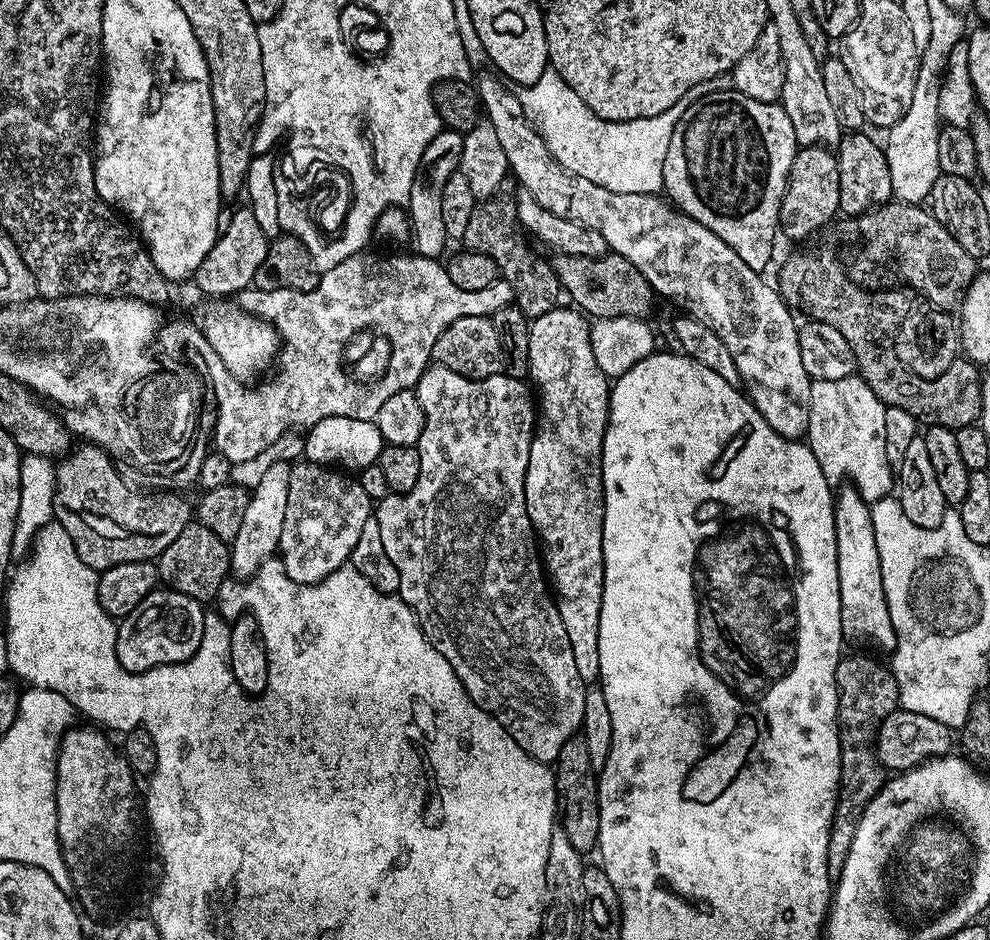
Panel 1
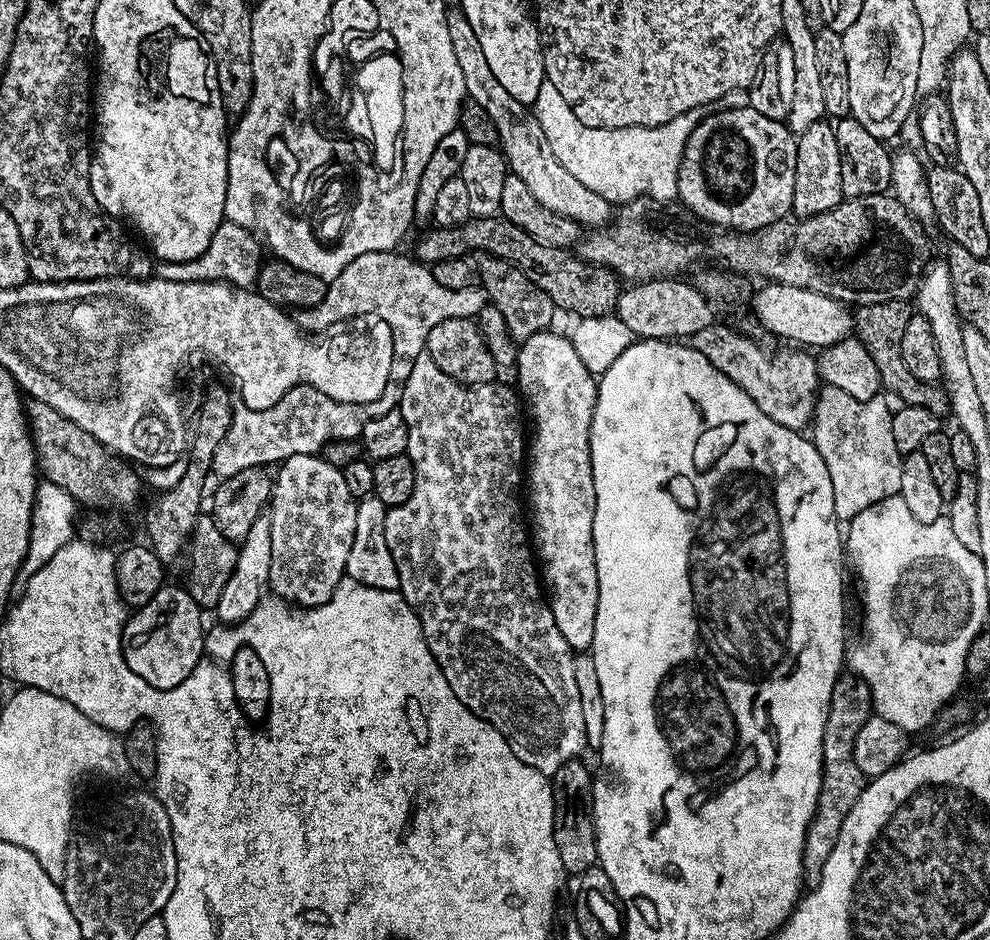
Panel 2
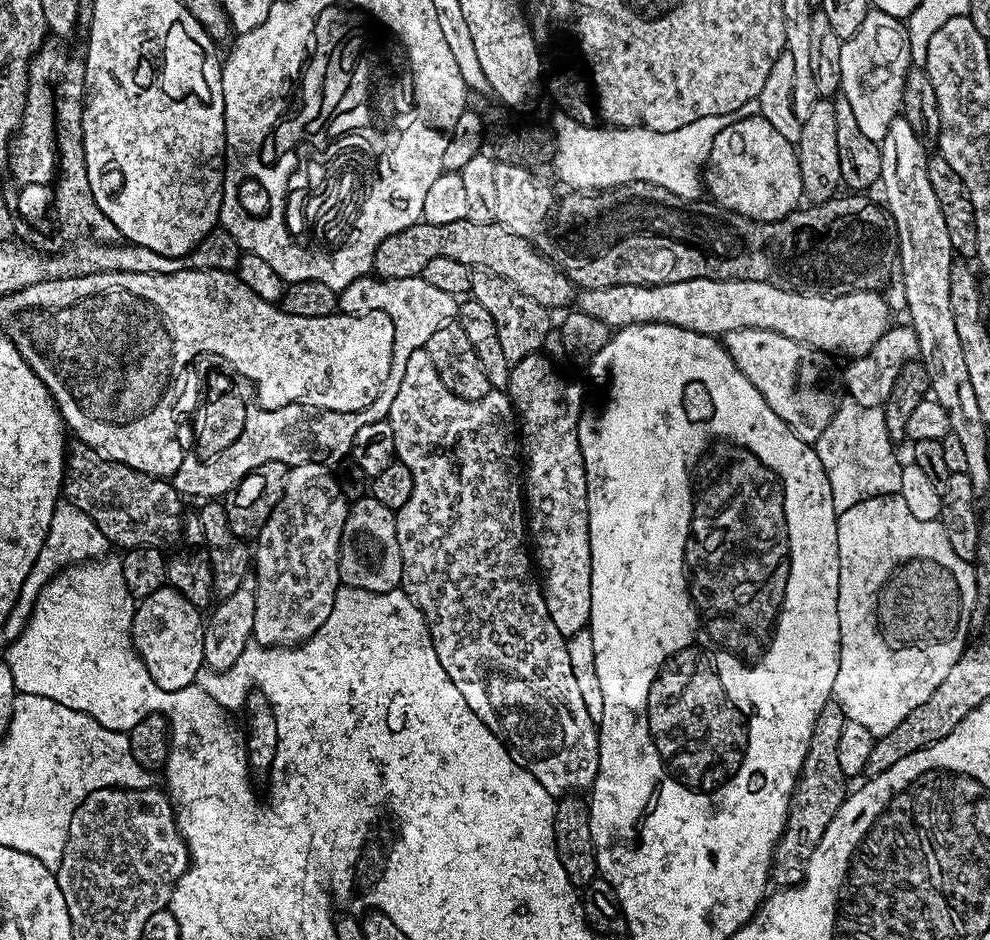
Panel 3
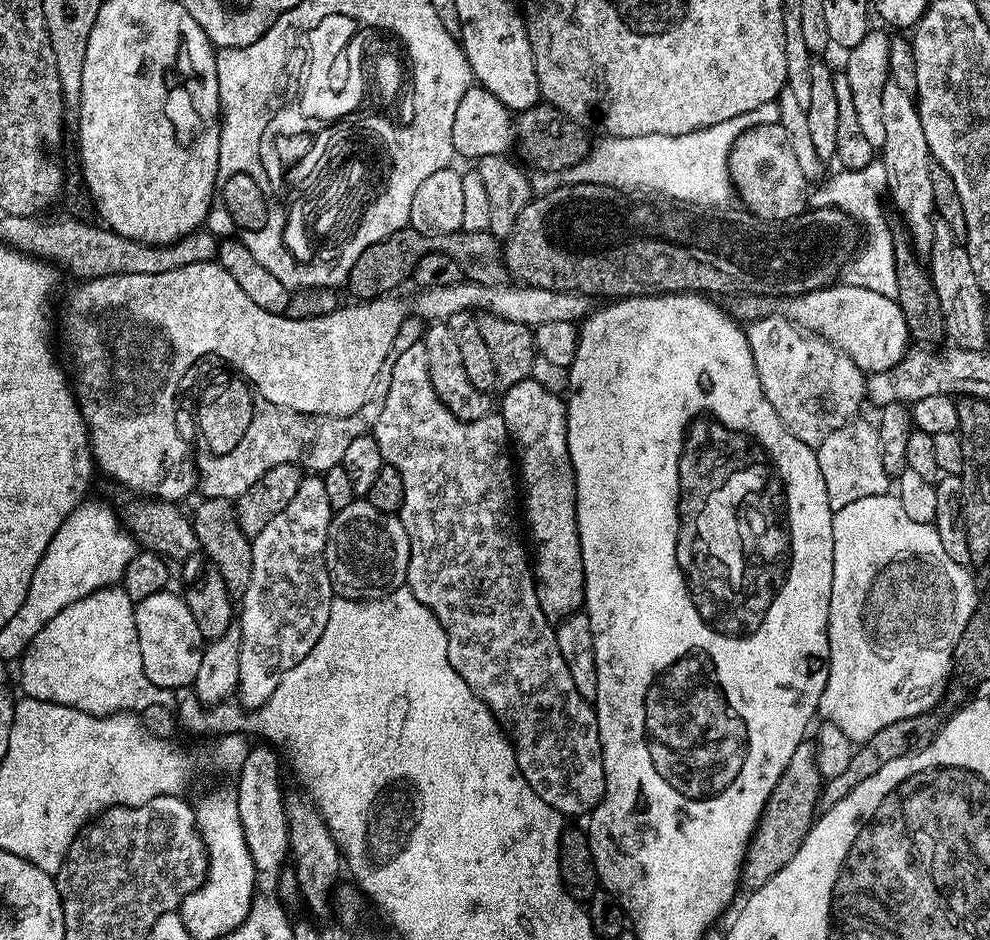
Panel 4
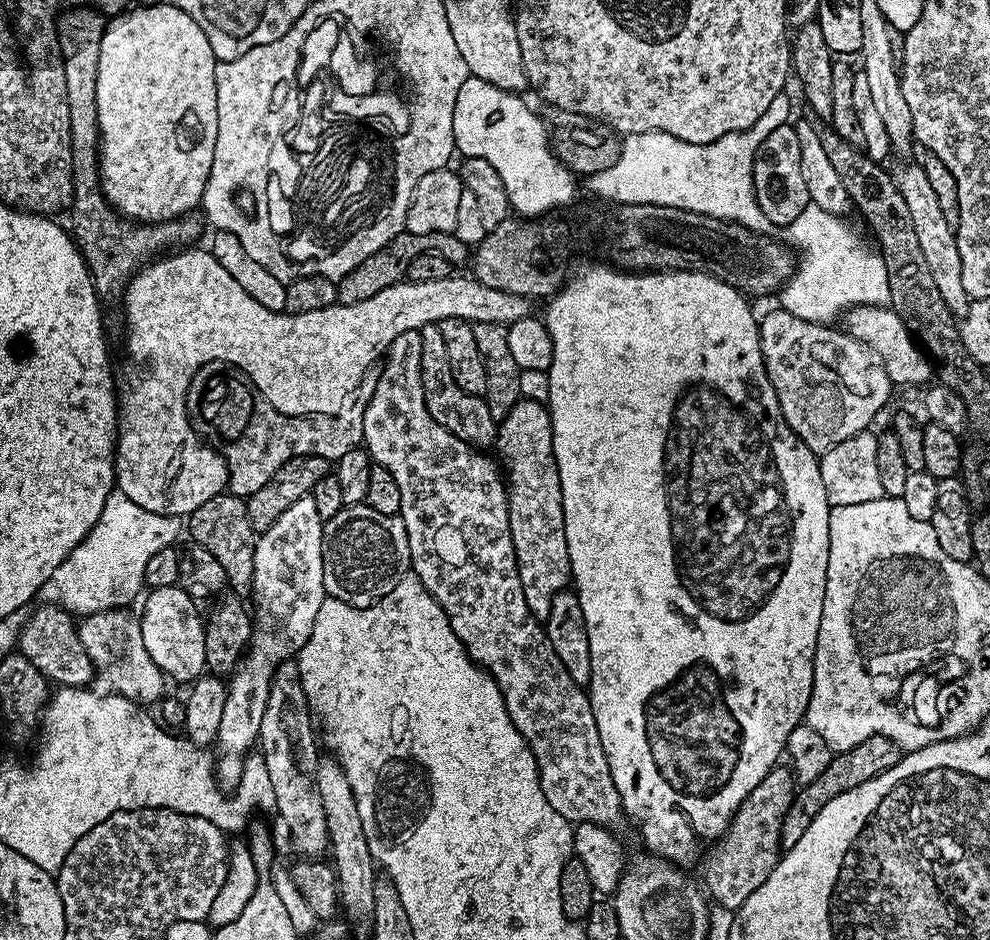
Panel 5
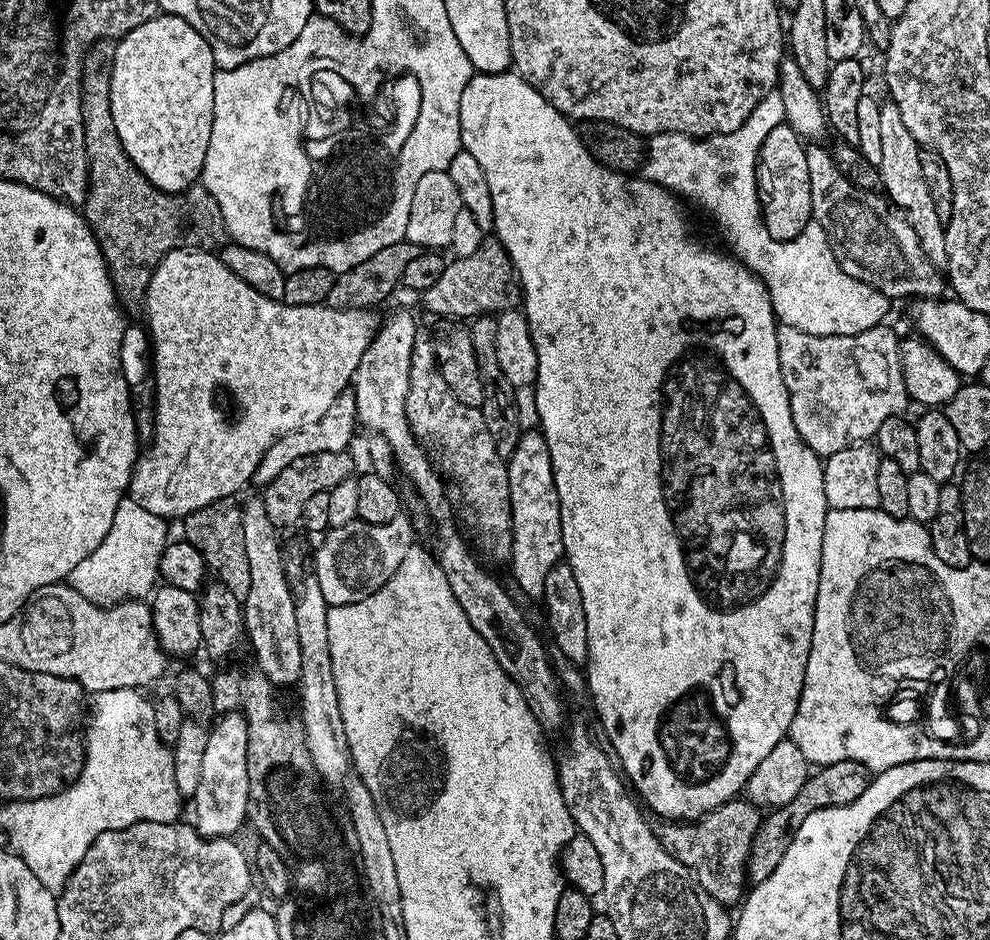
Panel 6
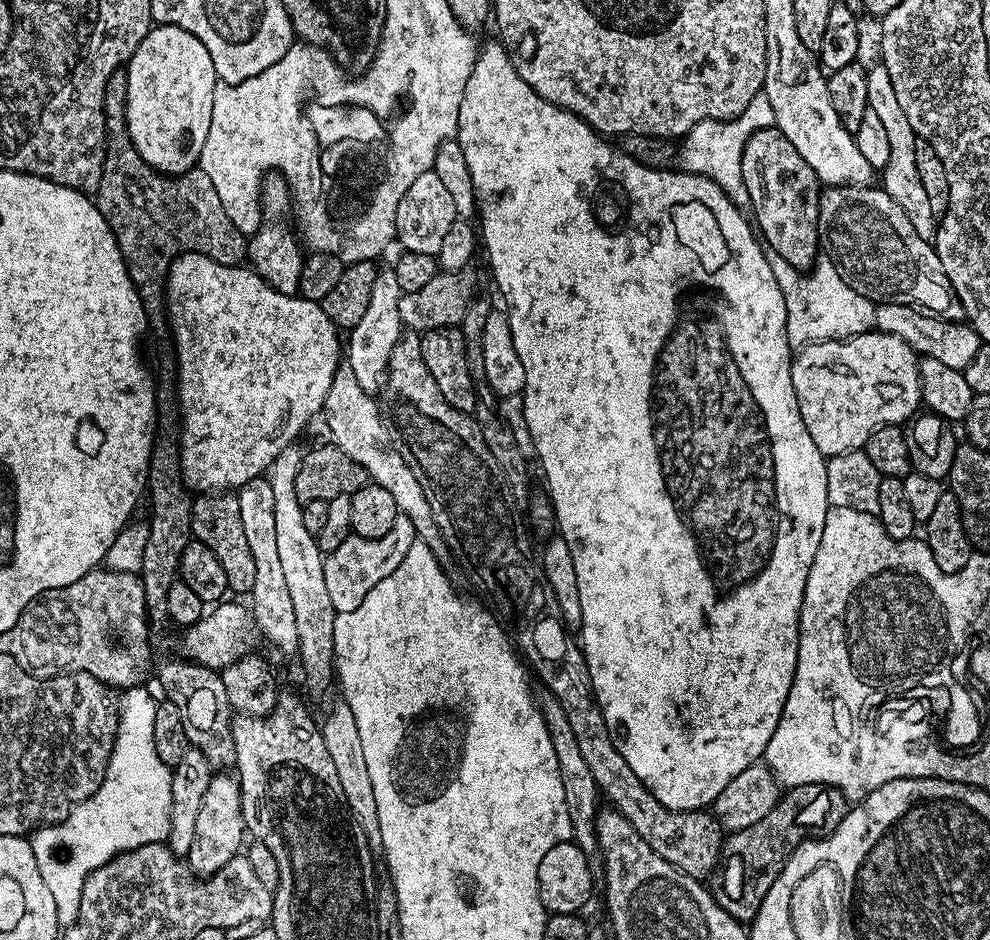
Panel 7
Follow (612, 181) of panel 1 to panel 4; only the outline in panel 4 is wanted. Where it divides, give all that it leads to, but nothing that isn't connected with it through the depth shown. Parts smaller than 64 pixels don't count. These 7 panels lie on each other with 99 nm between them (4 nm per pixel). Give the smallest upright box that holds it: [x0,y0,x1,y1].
[562,102,780,208]

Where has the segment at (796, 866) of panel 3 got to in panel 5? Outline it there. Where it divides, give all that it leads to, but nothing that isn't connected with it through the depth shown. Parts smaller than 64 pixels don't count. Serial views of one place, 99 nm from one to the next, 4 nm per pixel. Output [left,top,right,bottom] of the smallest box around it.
[703,767,798,910]

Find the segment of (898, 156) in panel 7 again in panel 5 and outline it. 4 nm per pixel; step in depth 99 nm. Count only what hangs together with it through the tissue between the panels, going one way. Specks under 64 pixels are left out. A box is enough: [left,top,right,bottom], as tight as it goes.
[894,163,970,314]

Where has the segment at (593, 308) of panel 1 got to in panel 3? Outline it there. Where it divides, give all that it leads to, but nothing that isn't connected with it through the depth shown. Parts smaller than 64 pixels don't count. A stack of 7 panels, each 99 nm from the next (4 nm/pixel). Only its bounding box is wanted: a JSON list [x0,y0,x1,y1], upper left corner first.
[371,222,574,310]

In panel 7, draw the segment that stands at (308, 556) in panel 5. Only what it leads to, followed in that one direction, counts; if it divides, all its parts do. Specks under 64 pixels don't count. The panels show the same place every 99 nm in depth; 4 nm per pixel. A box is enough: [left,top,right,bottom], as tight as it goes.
[186,775,246,878]

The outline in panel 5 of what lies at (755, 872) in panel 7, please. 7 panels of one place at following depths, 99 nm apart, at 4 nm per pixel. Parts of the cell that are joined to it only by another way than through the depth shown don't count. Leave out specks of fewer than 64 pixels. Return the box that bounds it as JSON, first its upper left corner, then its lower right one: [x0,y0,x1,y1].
[782,734,902,849]

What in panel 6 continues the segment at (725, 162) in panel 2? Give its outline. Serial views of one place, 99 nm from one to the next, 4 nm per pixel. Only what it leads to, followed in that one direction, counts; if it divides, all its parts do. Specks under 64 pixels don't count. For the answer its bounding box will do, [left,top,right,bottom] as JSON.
[756,122,812,240]

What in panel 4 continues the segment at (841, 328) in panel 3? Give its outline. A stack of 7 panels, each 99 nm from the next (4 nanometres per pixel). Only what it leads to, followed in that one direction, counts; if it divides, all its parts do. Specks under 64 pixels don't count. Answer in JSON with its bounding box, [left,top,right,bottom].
[416,280,910,374]

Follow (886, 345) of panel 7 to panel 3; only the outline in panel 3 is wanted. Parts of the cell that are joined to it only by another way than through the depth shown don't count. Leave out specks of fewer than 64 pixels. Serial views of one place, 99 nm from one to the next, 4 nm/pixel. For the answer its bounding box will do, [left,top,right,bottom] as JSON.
[722,328,838,445]

